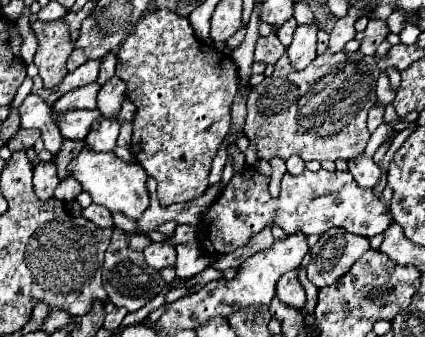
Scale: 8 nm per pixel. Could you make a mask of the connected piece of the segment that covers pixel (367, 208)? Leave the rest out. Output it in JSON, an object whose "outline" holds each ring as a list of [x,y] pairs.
{"outline":[[[251,167],[239,169],[233,179],[225,185],[217,201],[205,211],[197,233],[203,249],[209,255],[225,255],[237,247],[245,247],[247,241],[263,227],[279,225],[285,233],[303,231],[305,235],[323,235],[333,227],[343,227],[349,233],[361,237],[373,237],[385,233],[393,223],[387,205],[373,193],[355,183],[349,171],[303,171],[301,175],[283,175],[281,195],[273,199],[267,191],[269,177],[261,175]]]}

